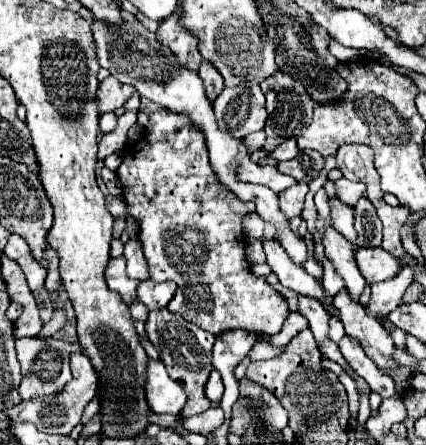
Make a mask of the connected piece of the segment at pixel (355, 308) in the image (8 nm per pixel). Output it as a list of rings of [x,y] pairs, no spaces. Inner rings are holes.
[[[340,290],[332,298],[332,304],[340,312],[340,320],[344,324],[346,334],[360,340],[364,352],[376,362],[376,366],[386,368],[386,370],[396,370],[398,366],[392,360],[392,352],[396,346],[390,334],[382,328],[382,324],[376,318],[368,316],[362,304],[350,298],[348,290]]]

